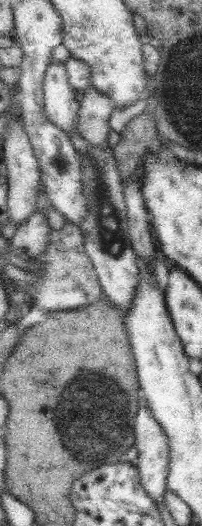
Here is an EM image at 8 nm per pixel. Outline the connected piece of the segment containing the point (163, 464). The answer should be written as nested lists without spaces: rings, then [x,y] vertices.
[[[148,402],[141,405],[137,415],[136,435],[143,485],[154,500],[166,505],[172,464],[171,441],[165,425]]]

